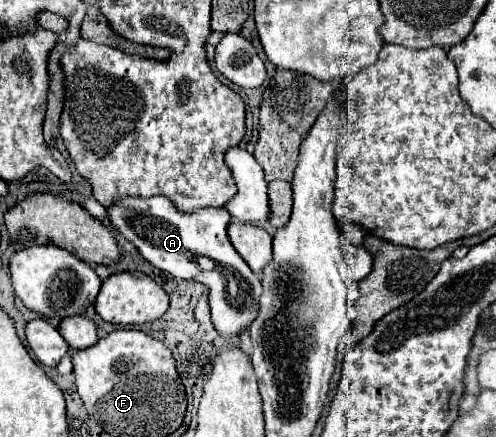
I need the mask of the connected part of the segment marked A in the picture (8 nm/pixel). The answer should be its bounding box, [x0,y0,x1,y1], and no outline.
[109,196,263,336]

